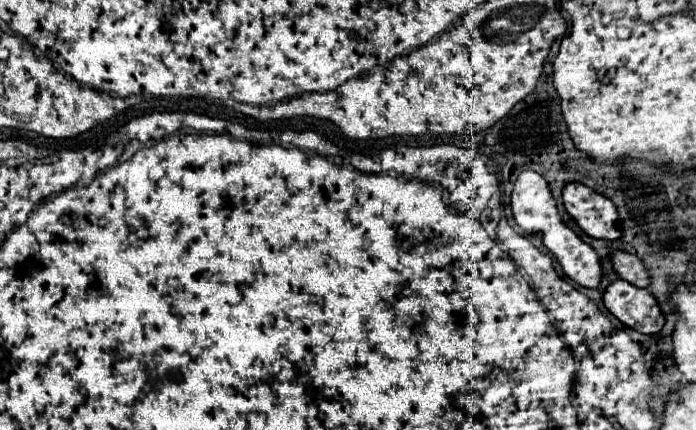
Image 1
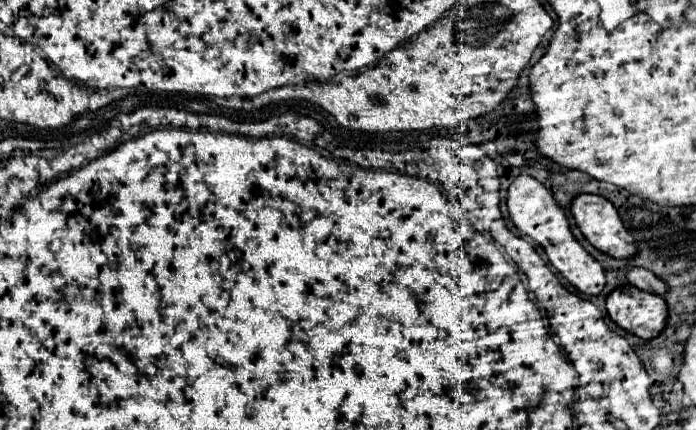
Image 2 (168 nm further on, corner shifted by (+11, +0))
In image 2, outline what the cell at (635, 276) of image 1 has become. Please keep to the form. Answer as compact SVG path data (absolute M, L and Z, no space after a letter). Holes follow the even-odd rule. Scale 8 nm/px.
M632 267L632 269L628 269L628 281L634 285L634 287L638 287L638 289L642 289L642 291L648 291L648 293L656 293L656 295L666 295L668 293L668 285L660 279L660 277L656 277L652 271L648 271L648 269L642 269L642 267Z

